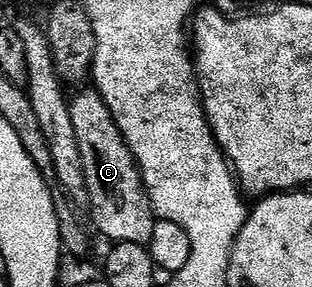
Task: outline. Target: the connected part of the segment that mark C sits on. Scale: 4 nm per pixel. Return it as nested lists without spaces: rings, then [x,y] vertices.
[[[94,88],[80,90],[76,95],[71,95],[68,103],[70,120],[74,123],[74,136],[78,136],[78,152],[82,156],[84,169],[84,189],[87,201],[92,201],[92,222],[100,229],[104,238],[109,238],[109,243],[133,242],[139,246],[147,246],[150,236],[154,236],[154,224],[157,222],[156,213],[152,211],[152,202],[144,188],[144,181],[140,175],[140,167],[136,164],[136,157],[124,142],[120,129],[114,124],[110,110]]]

